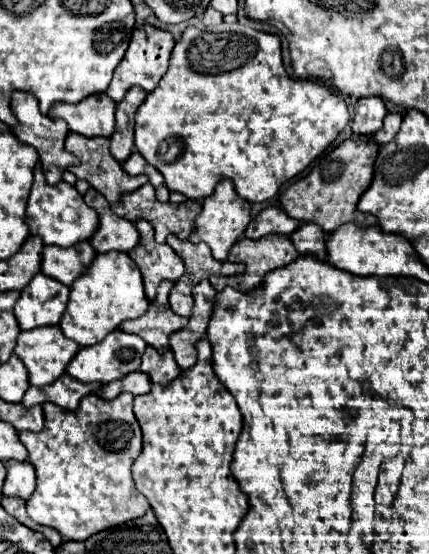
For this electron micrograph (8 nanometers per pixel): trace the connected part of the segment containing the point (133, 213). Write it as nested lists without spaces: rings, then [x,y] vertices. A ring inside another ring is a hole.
[[[143,184],[141,188],[137,188],[137,192],[129,192],[129,196],[121,196],[121,200],[117,204],[111,204],[111,210],[115,214],[119,214],[121,218],[131,220],[131,222],[137,222],[139,216],[145,218],[153,226],[153,230],[155,230],[155,240],[159,244],[163,244],[165,238],[167,238],[167,234],[175,234],[177,238],[185,240],[193,232],[193,220],[201,212],[201,204],[197,204],[193,200],[187,200],[183,204],[171,204],[171,202],[163,204],[163,202],[159,202],[155,198],[153,186],[151,184]]]

